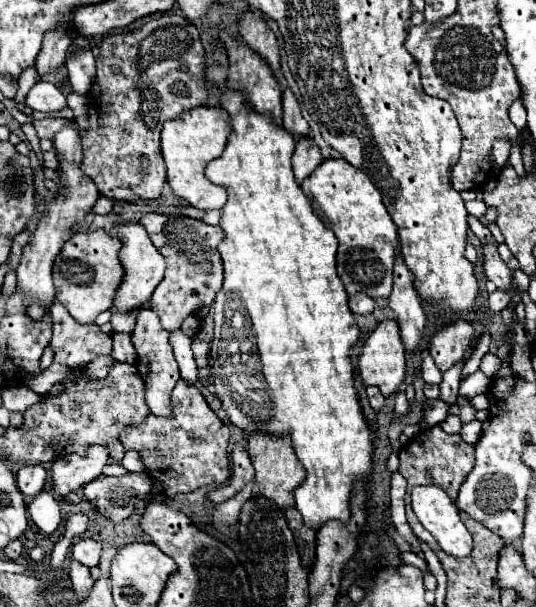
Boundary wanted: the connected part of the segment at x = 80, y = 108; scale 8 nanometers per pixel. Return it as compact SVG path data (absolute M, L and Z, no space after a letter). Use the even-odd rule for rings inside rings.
M68 92L68 94L66 94L66 99L67 105L72 109L80 130L87 130L88 98L80 96L75 92Z

